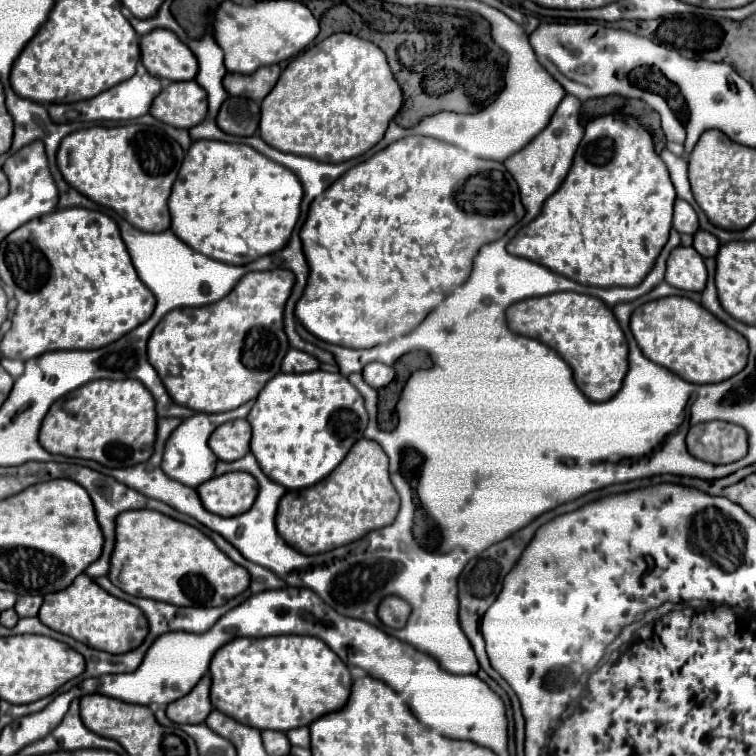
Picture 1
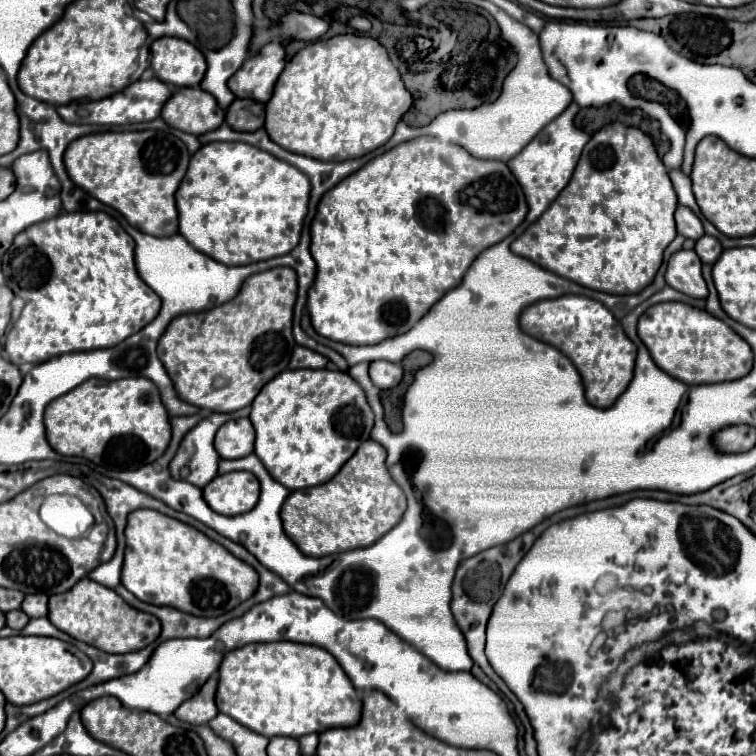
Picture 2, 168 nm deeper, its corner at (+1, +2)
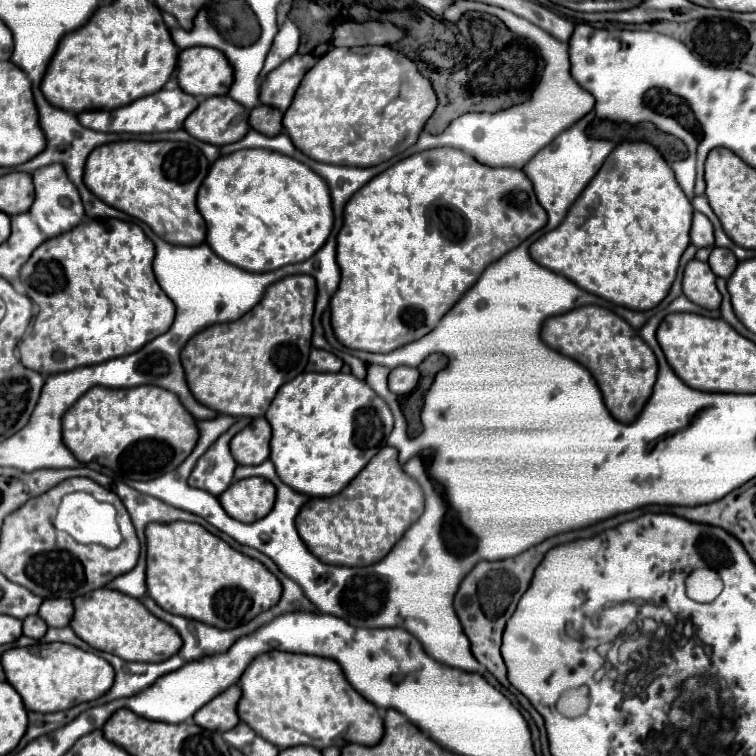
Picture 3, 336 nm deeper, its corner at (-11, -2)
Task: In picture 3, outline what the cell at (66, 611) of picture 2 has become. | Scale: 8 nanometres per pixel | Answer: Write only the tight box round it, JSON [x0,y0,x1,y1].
[70,588,182,662]

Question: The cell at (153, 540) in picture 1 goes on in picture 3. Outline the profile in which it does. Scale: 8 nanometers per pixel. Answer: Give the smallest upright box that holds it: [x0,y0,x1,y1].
[146,522,282,630]

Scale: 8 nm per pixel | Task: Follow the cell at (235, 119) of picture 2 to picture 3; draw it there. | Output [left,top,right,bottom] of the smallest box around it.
[250,104,282,136]

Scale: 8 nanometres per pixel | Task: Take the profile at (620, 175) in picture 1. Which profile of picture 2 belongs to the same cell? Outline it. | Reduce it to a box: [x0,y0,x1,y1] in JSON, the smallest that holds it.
[510,122,678,294]

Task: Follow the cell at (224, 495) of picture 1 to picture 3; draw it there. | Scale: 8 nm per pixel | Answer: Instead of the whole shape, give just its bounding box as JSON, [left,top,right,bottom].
[218,478,276,524]

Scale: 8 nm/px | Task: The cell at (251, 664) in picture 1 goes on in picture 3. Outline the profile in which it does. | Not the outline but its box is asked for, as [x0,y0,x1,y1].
[240,650,382,750]

